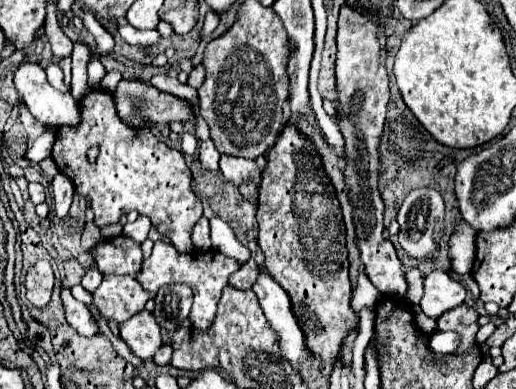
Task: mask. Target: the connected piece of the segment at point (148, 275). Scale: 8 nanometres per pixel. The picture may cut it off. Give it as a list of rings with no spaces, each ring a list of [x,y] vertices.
[[[158,240],[158,242],[154,242],[154,250],[152,250],[150,258],[146,258],[142,262],[142,270],[138,272],[136,280],[148,292],[156,292],[162,284],[174,284],[174,282],[188,284],[194,290],[194,310],[190,314],[190,322],[194,328],[206,330],[216,316],[220,292],[228,284],[230,272],[236,272],[236,270],[238,270],[238,262],[230,256],[224,256],[218,250],[208,250],[208,252],[196,250],[196,252],[180,254],[180,252],[176,252],[176,248],[170,242]]]

